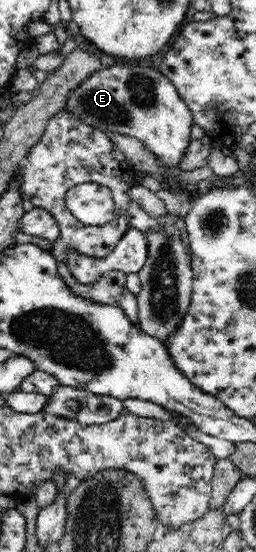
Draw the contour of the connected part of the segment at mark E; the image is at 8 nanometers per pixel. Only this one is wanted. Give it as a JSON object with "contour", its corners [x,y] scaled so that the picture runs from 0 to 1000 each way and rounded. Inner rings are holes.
{"contour":[[[563,114],[410,116],[395,129],[363,132],[305,156],[270,168],[270,179],[250,194],[254,201],[273,201],[309,214],[309,219],[371,228],[371,234],[395,234],[414,243],[473,241],[527,248],[574,264],[625,299],[641,299],[641,306],[699,306],[699,295],[746,255],[758,212],[723,183],[699,174],[691,161],[668,152],[668,145],[645,141],[621,125],[566,121]]]}

